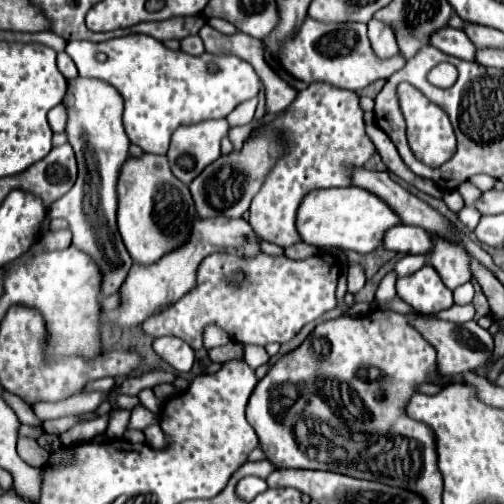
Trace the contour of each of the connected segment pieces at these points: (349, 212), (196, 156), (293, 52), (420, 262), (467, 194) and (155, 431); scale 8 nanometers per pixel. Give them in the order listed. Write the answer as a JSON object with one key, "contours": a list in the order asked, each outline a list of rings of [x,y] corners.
{"contours":[[[[357,186],[325,188],[325,190],[309,192],[303,198],[303,204],[299,206],[297,212],[299,236],[305,244],[317,248],[337,246],[343,248],[345,252],[353,250],[359,254],[367,254],[379,248],[383,242],[383,234],[399,222],[401,222],[399,216],[383,200]]],[[[205,120],[193,126],[177,128],[171,136],[171,146],[167,152],[171,172],[183,184],[191,184],[205,166],[221,156],[219,142],[227,136],[227,132],[227,120]]],[[[307,18],[295,38],[287,40],[279,56],[283,68],[307,84],[327,82],[343,90],[361,90],[379,78],[389,78],[405,66],[403,54],[391,60],[379,60],[367,38],[367,24],[323,24]]],[[[407,254],[405,258],[401,258],[397,264],[395,264],[395,272],[397,276],[407,276],[407,274],[413,274],[417,272],[419,268],[423,268],[427,264],[427,258],[423,254]]],[[[463,182],[461,188],[459,188],[459,192],[461,192],[463,200],[465,200],[465,206],[473,206],[473,202],[481,196],[481,190],[475,188],[471,182]]],[[[151,424],[151,428],[145,428],[143,434],[145,434],[145,440],[147,440],[153,448],[163,448],[163,446],[165,446],[165,434],[161,432],[159,424]]]]}

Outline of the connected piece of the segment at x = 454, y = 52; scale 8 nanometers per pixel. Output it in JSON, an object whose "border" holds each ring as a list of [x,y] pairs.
{"border":[[[451,26],[441,28],[439,32],[435,32],[435,36],[431,36],[431,44],[449,56],[457,56],[469,62],[475,60],[475,46],[463,30],[455,30]]]}

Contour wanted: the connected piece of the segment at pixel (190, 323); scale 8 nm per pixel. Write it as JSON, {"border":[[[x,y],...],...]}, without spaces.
{"border":[[[257,254],[255,258],[241,258],[241,256],[227,256],[223,258],[223,278],[209,278],[209,258],[199,264],[197,270],[197,284],[187,292],[181,300],[177,300],[167,312],[155,312],[155,316],[149,316],[143,322],[143,330],[157,336],[177,336],[185,340],[193,350],[199,350],[203,346],[201,334],[207,324],[221,326],[235,342],[247,342],[247,344],[259,344],[265,346],[269,342],[287,342],[291,340],[305,324],[317,320],[321,314],[333,310],[337,306],[335,290],[337,280],[341,274],[341,260],[333,254],[315,254],[305,260],[291,260],[287,256],[267,256]]]}

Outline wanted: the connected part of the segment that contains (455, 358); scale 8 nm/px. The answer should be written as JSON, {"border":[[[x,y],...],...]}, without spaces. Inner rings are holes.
{"border":[[[413,312],[411,326],[415,326],[415,330],[419,330],[421,336],[435,346],[435,350],[437,350],[437,372],[441,376],[457,376],[457,374],[475,370],[483,362],[487,362],[493,354],[493,336],[473,320],[467,324],[455,324],[449,320],[439,320],[433,316]]]}

